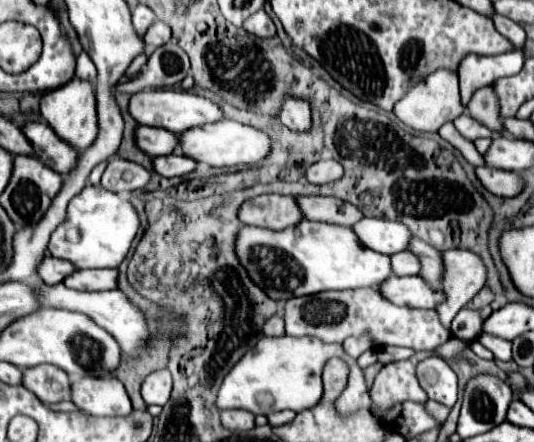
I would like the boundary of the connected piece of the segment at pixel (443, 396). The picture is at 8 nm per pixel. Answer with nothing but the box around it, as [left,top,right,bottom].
[417,357,457,409]

